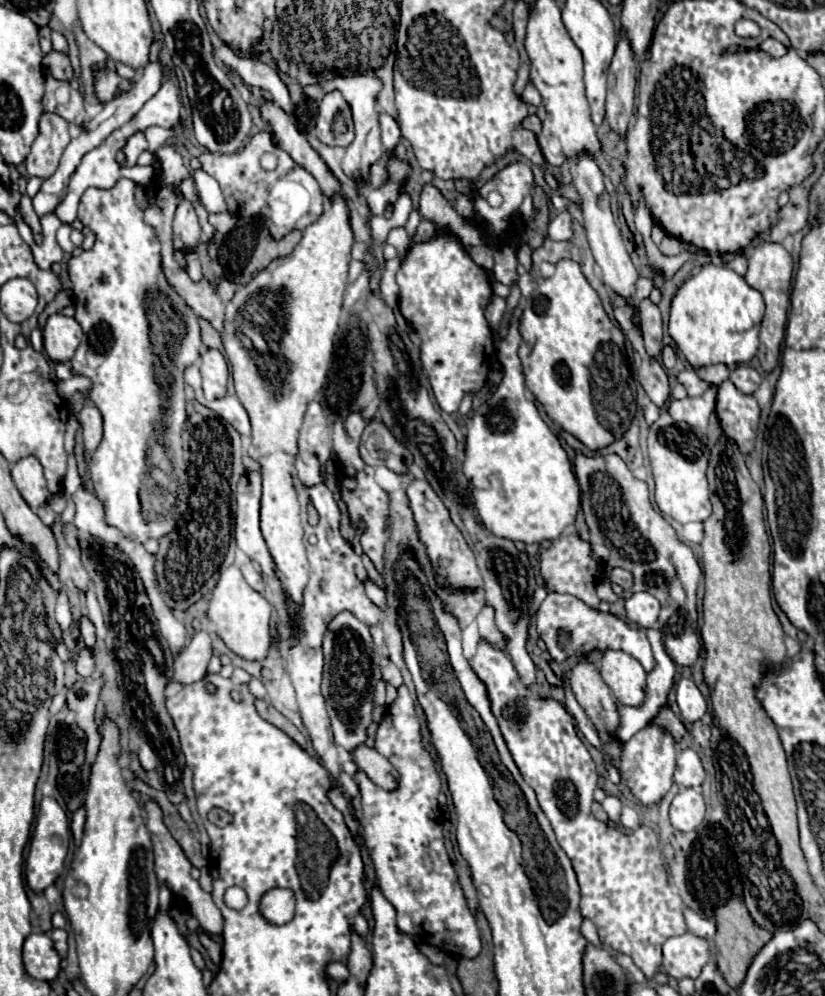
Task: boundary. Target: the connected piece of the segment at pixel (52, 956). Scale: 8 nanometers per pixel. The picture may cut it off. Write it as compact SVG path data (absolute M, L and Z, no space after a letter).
M32 932L24 940L24 966L26 972L36 980L54 980L60 970L60 956L54 942L44 932Z

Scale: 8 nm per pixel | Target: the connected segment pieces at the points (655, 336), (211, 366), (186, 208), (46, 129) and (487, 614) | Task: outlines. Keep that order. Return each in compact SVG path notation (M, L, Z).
M644 298L640 302L638 310L640 310L640 318L642 318L642 338L644 338L644 344L646 344L646 352L652 358L660 358L662 334L664 334L660 308L650 298Z
M208 348L200 358L202 358L200 374L202 374L202 388L206 400L222 398L226 394L226 384L228 384L228 364L224 356L218 350Z
M182 196L176 208L176 216L174 216L174 248L176 248L176 260L184 268L186 268L186 260L182 256L182 248L190 246L196 250L200 238L202 238L202 230L198 224L194 204Z
M42 114L40 118L40 132L32 144L30 154L26 156L24 164L28 176L50 178L60 164L60 156L70 142L68 122L58 114Z
M486 606L478 614L478 626L480 626L480 634L482 634L484 642L488 642L490 646L496 646L498 650L506 650L506 646L504 646L504 634L500 634L500 630L496 630L494 610L490 606Z

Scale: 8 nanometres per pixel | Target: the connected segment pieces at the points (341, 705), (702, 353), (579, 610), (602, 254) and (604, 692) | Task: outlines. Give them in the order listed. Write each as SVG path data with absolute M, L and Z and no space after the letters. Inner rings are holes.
M342 610L328 622L328 630L324 632L324 676L322 676L322 694L326 700L326 712L332 724L334 742L336 746L344 748L346 752L354 752L362 746L368 738L366 730L372 724L372 710L374 710L374 688L382 680L382 672L378 662L374 660L374 644L364 626L354 614Z
M706 264L698 274L690 276L672 298L668 334L676 344L676 348L686 356L686 360L696 370L712 364L738 366L738 364L748 364L758 350L758 330L760 330L762 316L764 316L764 300L758 290L748 286L746 280L730 268Z
M548 592L536 612L536 632L544 640L554 662L558 664L566 662L568 658L574 658L576 654L590 654L592 650L624 650L636 658L646 672L654 670L656 666L644 628L630 626L612 612L600 612L596 608L590 608L572 594Z
M582 154L576 160L574 166L574 184L576 190L580 194L580 204L582 204L582 212L584 212L584 228L586 228L586 236L592 248L592 254L596 258L596 264L600 266L602 272L602 280L604 284L618 294L620 298L624 298L628 302L628 306L632 306L632 296L636 292L636 280L638 280L638 270L634 268L628 250L622 242L622 234L618 230L618 226L614 224L614 216L610 212L610 202L608 202L608 194L604 192L604 182L602 182L602 172L598 168L598 164L594 162L594 158L590 154Z
M578 662L570 676L570 688L588 720L594 724L596 732L612 734L616 738L620 726L618 704L612 698L612 692L602 680L598 668L590 662Z

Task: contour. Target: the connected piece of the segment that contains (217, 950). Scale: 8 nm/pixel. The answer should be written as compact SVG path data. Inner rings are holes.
M198 932L198 938L200 938L200 942L202 942L202 946L206 948L206 952L208 952L208 956L210 956L210 960L216 964L216 966L220 966L220 960L222 960L222 946L216 942L216 940L212 940L206 932Z

